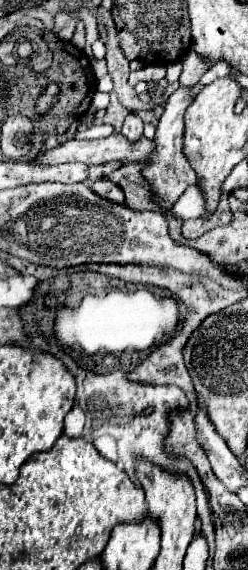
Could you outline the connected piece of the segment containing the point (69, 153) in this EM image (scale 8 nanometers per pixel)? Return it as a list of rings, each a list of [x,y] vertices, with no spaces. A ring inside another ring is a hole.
[[[112,134],[102,140],[68,140],[36,158],[36,164],[52,166],[64,162],[104,164],[110,160],[146,160],[152,154],[152,140],[144,136],[136,144],[128,144],[122,134]]]

